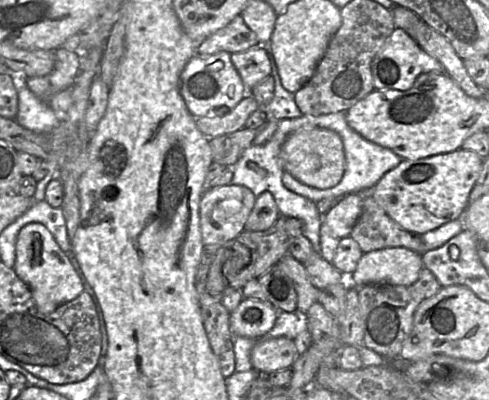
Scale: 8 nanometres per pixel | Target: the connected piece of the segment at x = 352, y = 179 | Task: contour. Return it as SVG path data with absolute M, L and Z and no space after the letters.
M345 112L320 116L302 115L299 118L281 120L277 129L278 158L280 158L282 145L292 133L297 130L310 130L315 128L332 130L338 133L341 137L346 158L346 169L342 180L333 188L317 189L301 183L286 171L282 176L282 183L287 189L311 200L314 203L326 198L340 199L352 193L360 193L364 195L365 193L370 193L387 172L397 167L403 161L400 156L390 149L366 140L350 128L346 121Z

